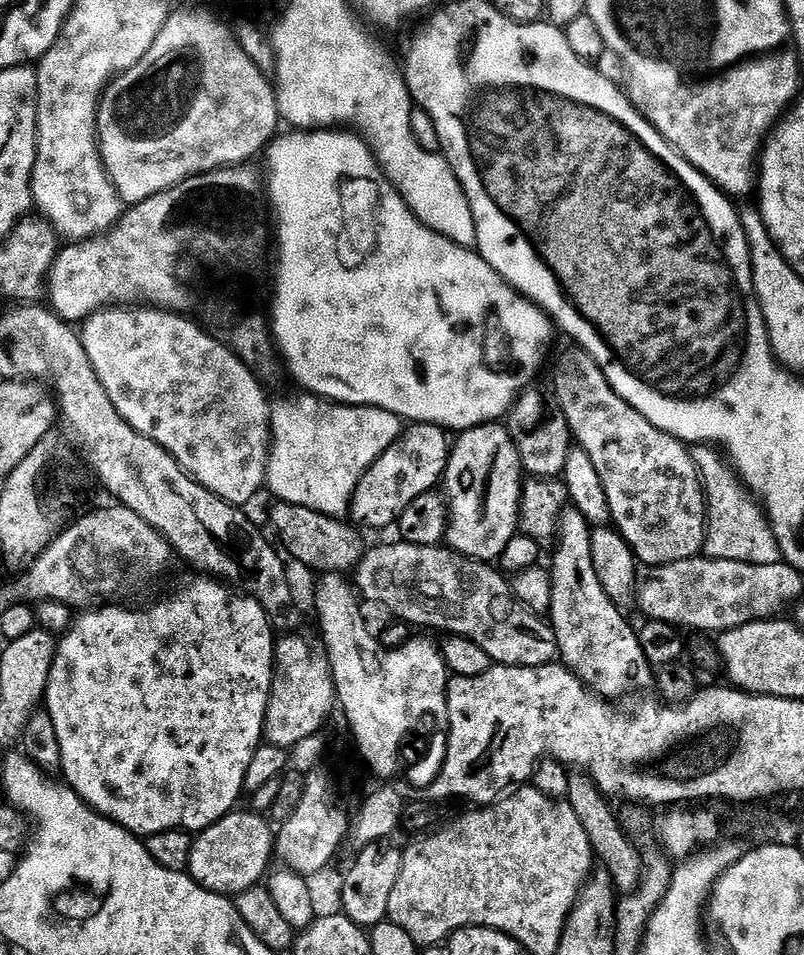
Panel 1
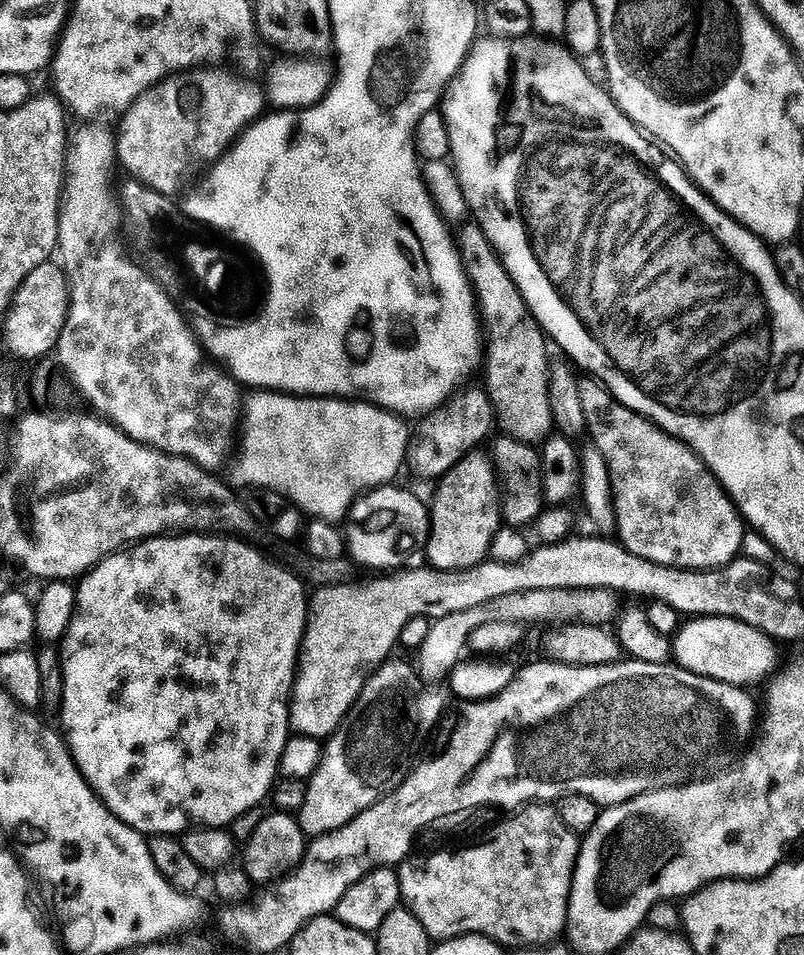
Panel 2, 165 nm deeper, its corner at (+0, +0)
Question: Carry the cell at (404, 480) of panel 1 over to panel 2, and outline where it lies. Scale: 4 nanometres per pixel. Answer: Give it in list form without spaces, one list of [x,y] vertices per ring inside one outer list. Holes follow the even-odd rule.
[[[463,391],[460,395],[428,413],[419,421],[420,429],[415,429],[406,455],[406,468],[420,480],[439,481],[463,456],[477,449],[484,439],[494,432],[494,409],[487,391]]]

